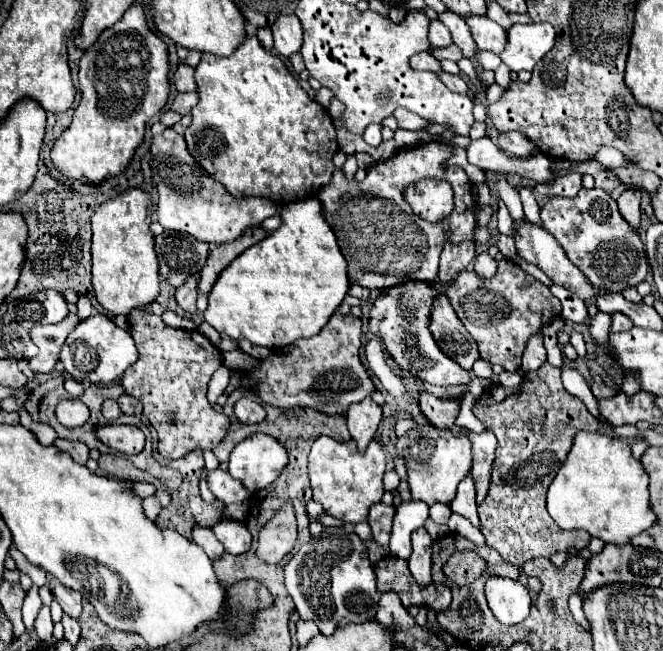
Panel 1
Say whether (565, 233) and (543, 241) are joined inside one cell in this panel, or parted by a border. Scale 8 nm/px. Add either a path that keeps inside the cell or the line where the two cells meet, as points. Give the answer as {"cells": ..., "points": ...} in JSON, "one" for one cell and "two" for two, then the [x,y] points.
{"cells":"two","points":[[542,225],[554,235],[556,241],[564,248],[573,266],[576,266],[577,270],[580,270],[581,274],[584,274],[585,278],[590,282]]}

